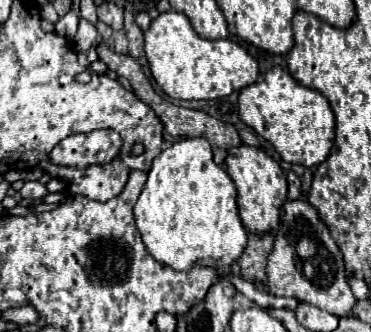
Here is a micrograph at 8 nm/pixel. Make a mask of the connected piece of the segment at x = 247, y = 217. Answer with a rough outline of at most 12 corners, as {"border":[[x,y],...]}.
{"border":[[228,150],[242,224],[268,232],[288,192],[284,170],[264,150]]}

